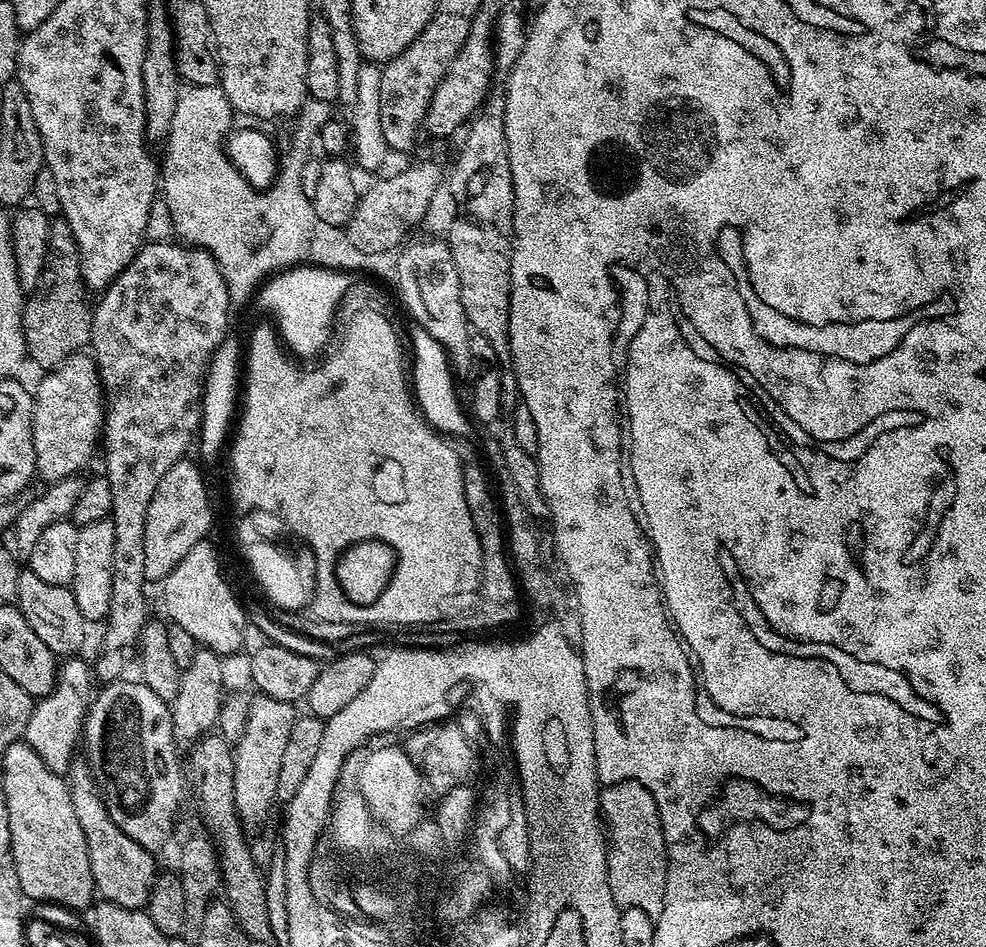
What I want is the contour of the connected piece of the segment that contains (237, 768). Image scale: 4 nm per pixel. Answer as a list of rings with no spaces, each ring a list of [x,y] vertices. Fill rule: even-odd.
[[[263,694],[257,695],[249,703],[248,717],[246,718],[246,726],[244,732],[234,744],[234,800],[236,802],[237,814],[240,816],[240,821],[244,825],[244,830],[248,834],[256,834],[265,827],[264,824],[268,820],[268,815],[272,812],[272,804],[277,803],[276,791],[278,790],[278,770],[280,769],[279,759],[272,758],[268,760],[268,752],[279,754],[286,750],[286,744],[290,742],[290,732],[292,724],[295,723],[297,713],[292,704],[287,704],[281,700],[275,700],[270,696]]]

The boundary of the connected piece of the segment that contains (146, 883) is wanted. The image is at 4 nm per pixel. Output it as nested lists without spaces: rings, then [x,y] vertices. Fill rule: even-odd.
[[[73,759],[67,785],[78,826],[82,826],[86,838],[95,891],[99,895],[101,892],[104,895],[101,897],[109,904],[143,909],[151,898],[152,888],[158,877],[156,864],[152,861],[155,860],[153,853],[134,842],[134,838],[127,836],[110,818],[110,814],[104,809],[104,801],[94,787],[92,770],[83,759]]]

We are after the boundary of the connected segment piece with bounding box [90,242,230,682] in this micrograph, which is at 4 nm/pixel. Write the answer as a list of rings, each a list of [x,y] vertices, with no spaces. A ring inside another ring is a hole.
[[[184,242],[145,243],[97,300],[100,301],[94,304],[92,313],[90,352],[100,370],[100,383],[106,393],[102,456],[104,452],[112,499],[114,586],[106,617],[108,629],[104,632],[104,649],[96,664],[94,660],[94,676],[100,682],[115,682],[125,675],[128,659],[131,656],[133,659],[146,619],[143,592],[146,587],[146,510],[150,510],[150,498],[154,498],[154,490],[158,490],[158,482],[162,482],[166,470],[185,459],[187,452],[184,451],[193,447],[194,437],[200,431],[205,372],[216,348],[229,335],[230,301],[220,264],[206,249]]]

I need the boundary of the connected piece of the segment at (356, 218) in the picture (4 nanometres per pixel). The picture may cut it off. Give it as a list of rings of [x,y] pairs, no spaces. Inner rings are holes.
[[[424,160],[413,168],[394,173],[389,180],[370,185],[365,192],[363,189],[346,226],[347,242],[365,254],[399,249],[405,243],[404,235],[427,214],[439,188],[442,188],[439,166]]]

